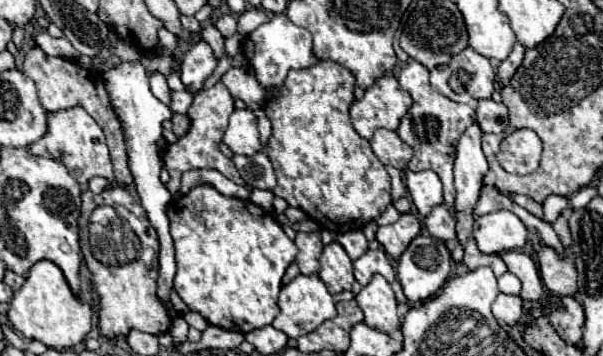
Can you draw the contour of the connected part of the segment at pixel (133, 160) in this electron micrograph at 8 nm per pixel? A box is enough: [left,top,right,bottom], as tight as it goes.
[102,61,176,317]

